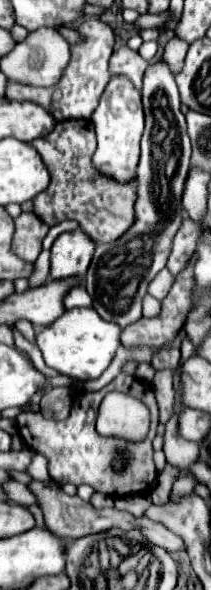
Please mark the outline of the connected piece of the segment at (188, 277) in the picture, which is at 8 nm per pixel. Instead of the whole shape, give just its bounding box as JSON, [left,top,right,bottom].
[121,258,193,348]

